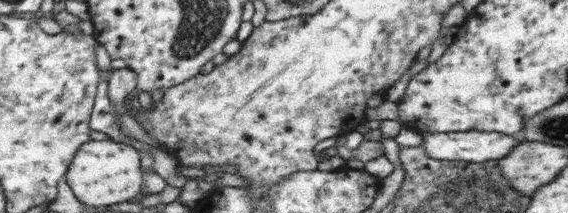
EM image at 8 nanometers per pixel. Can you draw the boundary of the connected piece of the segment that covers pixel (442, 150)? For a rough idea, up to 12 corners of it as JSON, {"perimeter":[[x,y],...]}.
{"perimeter":[[475,130],[425,134],[433,159],[505,158],[509,134]]}

